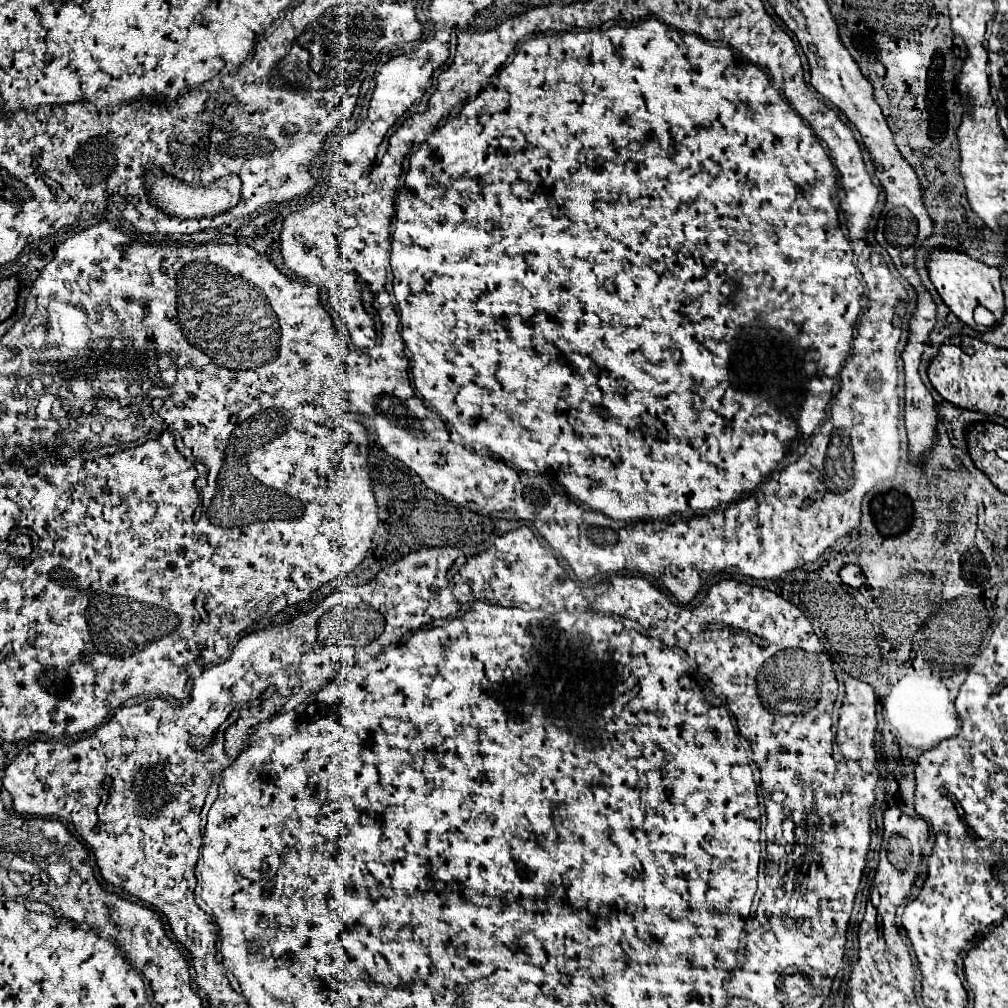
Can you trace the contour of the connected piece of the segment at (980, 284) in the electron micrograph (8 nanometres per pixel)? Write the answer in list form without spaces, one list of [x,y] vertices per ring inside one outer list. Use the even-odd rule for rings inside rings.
[[[940,247],[928,255],[926,269],[928,269],[930,281],[936,287],[936,291],[940,293],[942,301],[946,301],[950,311],[954,315],[958,315],[958,319],[962,319],[966,325],[970,325],[982,333],[986,331],[984,327],[974,323],[972,311],[976,305],[984,305],[988,311],[992,311],[996,315],[996,319],[1002,319],[1004,295],[1002,295],[1002,287],[1000,287],[1000,269],[998,267],[988,267],[988,265],[968,257],[966,253],[960,253],[960,251],[948,249],[948,247]]]

